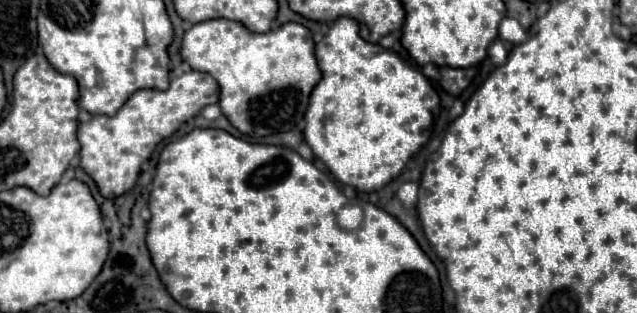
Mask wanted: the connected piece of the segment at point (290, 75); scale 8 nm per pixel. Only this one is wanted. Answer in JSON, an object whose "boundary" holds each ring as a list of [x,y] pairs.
{"boundary":[[[211,19],[211,21],[201,21],[201,23],[195,23],[191,29],[185,31],[185,37],[181,41],[181,59],[187,61],[191,65],[191,69],[195,71],[201,71],[201,73],[209,73],[217,83],[219,83],[219,107],[223,111],[223,115],[229,119],[229,123],[239,129],[243,135],[249,135],[249,137],[265,137],[265,135],[271,135],[271,133],[279,133],[279,131],[289,131],[293,129],[305,115],[305,109],[307,109],[307,103],[309,103],[309,93],[311,89],[317,85],[317,81],[321,79],[321,71],[317,67],[317,61],[315,61],[315,51],[313,51],[313,35],[309,29],[305,29],[303,25],[299,23],[285,23],[277,29],[271,29],[267,33],[251,33],[247,31],[243,25],[235,23],[235,21],[229,21],[229,19]]]}

